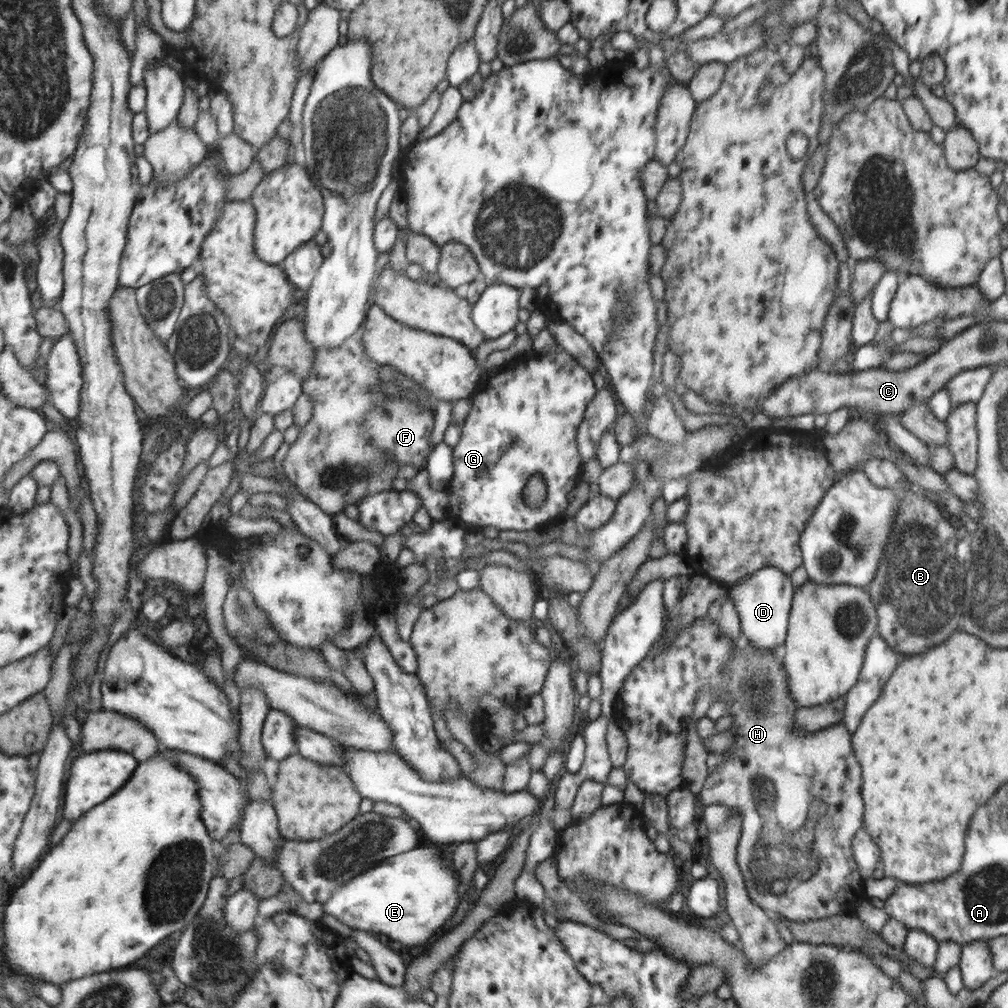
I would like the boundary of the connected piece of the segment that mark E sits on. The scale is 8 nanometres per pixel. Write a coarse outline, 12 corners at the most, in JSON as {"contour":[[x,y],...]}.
{"contour":[[420,844],[337,887],[324,912],[354,934],[423,944],[459,902]]}

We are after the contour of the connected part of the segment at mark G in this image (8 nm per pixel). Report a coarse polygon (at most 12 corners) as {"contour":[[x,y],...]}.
{"contour":[[557,344],[470,397],[446,508],[551,530],[595,392]]}

